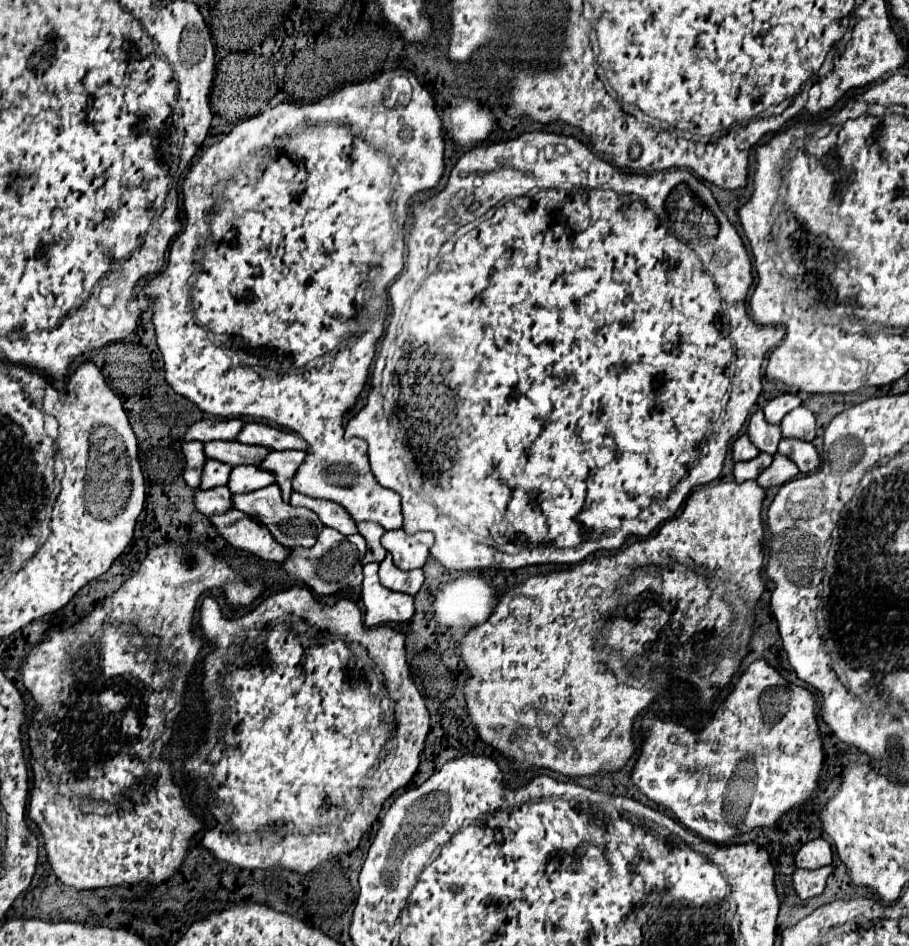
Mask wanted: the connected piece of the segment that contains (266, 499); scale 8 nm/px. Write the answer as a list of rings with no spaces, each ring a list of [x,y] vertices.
[[[276,483],[270,487],[258,489],[254,493],[234,495],[234,507],[260,519],[262,523],[266,523],[270,527],[270,533],[274,535],[274,539],[278,539],[278,543],[282,543],[286,547],[314,547],[318,533],[324,529],[324,523],[318,519],[318,515],[314,511],[304,509],[304,507],[292,507],[290,503],[284,503],[280,487]]]

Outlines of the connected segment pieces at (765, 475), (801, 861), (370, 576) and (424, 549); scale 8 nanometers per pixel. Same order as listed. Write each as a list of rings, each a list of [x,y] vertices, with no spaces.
[[[776,453],[774,461],[770,467],[766,467],[766,471],[762,471],[756,479],[756,483],[764,489],[772,489],[772,487],[780,487],[786,481],[794,479],[798,475],[798,467],[784,455]]]
[[[812,839],[806,845],[802,845],[802,849],[796,853],[794,863],[796,867],[802,867],[802,869],[818,869],[824,865],[830,865],[832,847],[824,839]]]
[[[378,563],[364,565],[362,601],[366,607],[364,625],[376,627],[392,621],[408,621],[414,615],[414,597],[390,591],[380,585]]]
[[[394,529],[384,533],[382,545],[386,551],[392,553],[396,567],[410,571],[410,569],[422,567],[428,561],[430,549],[434,545],[434,535],[430,533],[408,535],[402,529]]]

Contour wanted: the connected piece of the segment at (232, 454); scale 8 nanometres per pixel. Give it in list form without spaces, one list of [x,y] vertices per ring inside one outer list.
[[[210,441],[206,443],[206,457],[236,465],[260,465],[272,449],[262,445],[244,445],[240,441]]]

